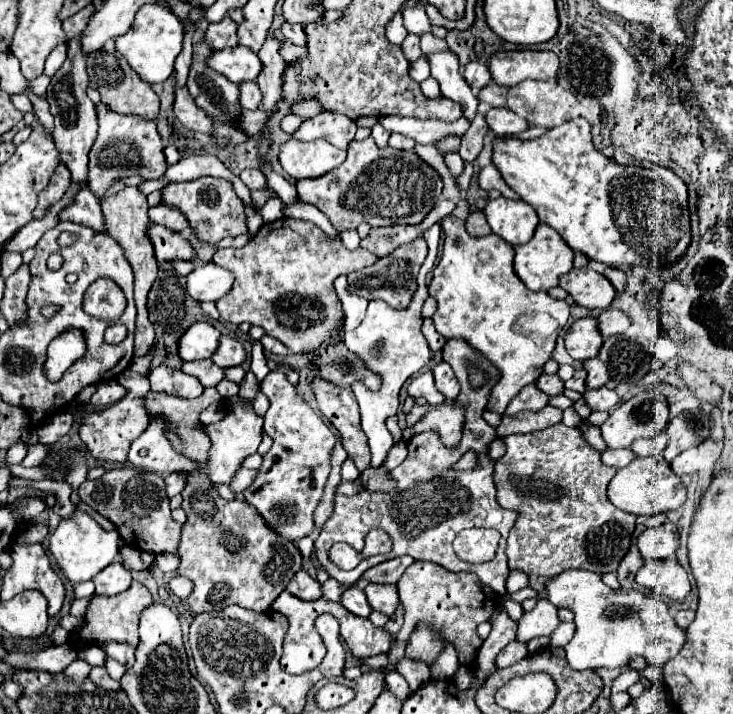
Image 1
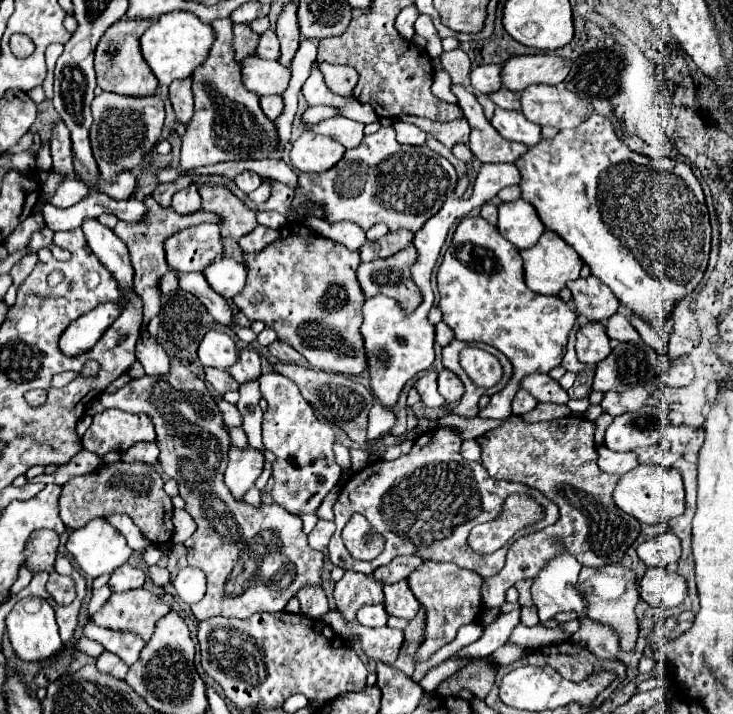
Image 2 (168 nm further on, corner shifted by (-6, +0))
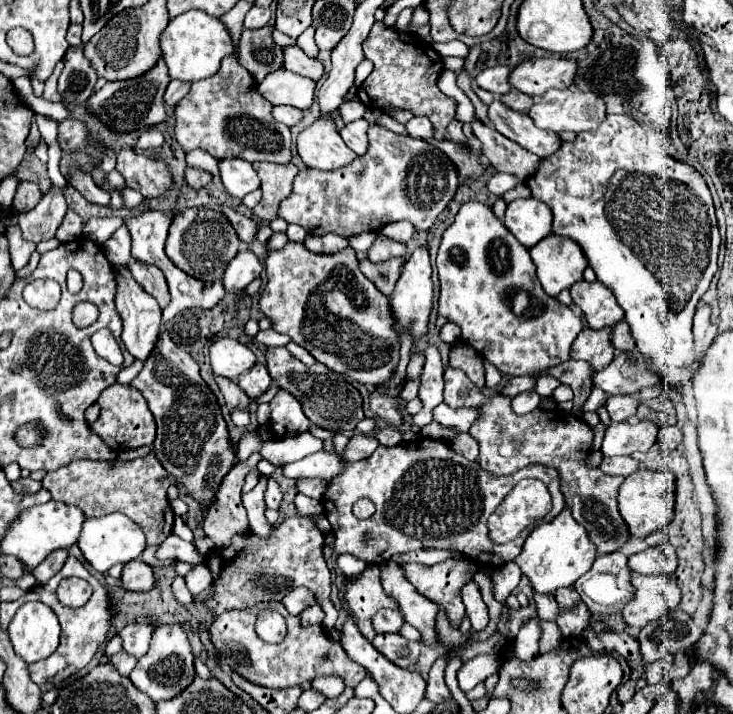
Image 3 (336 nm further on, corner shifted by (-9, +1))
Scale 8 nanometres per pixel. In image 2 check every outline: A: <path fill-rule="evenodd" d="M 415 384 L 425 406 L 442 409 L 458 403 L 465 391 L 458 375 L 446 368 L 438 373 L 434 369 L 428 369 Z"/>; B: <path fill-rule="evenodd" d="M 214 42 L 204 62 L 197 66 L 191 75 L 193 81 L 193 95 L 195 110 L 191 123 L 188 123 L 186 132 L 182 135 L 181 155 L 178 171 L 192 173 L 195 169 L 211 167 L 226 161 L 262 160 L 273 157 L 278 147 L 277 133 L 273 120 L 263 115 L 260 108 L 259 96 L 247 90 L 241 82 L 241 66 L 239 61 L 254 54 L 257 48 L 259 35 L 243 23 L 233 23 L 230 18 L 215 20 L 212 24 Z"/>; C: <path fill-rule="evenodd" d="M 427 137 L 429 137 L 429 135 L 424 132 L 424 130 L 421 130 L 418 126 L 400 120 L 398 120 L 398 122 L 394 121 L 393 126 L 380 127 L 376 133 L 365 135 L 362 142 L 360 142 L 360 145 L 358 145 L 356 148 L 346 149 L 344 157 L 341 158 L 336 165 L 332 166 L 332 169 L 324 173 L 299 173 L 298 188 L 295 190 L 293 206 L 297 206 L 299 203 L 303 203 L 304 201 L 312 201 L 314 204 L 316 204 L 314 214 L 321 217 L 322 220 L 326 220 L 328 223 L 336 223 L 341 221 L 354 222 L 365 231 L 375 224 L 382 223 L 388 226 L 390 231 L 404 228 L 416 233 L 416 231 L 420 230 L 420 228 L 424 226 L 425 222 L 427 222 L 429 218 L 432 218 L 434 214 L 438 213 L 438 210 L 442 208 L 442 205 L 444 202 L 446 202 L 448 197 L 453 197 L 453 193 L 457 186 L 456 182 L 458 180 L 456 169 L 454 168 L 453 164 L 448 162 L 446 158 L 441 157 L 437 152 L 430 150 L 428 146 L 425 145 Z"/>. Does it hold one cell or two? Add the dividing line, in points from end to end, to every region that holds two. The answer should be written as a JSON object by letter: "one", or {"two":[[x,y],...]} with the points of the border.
{"A":{"two":[[437,373],[436,386],[447,404]]},"B":{"two":[[233,23],[231,25],[232,36],[230,45],[233,56],[238,61]]},"C":{"two":[[393,126],[395,138],[401,143],[424,145]]}}

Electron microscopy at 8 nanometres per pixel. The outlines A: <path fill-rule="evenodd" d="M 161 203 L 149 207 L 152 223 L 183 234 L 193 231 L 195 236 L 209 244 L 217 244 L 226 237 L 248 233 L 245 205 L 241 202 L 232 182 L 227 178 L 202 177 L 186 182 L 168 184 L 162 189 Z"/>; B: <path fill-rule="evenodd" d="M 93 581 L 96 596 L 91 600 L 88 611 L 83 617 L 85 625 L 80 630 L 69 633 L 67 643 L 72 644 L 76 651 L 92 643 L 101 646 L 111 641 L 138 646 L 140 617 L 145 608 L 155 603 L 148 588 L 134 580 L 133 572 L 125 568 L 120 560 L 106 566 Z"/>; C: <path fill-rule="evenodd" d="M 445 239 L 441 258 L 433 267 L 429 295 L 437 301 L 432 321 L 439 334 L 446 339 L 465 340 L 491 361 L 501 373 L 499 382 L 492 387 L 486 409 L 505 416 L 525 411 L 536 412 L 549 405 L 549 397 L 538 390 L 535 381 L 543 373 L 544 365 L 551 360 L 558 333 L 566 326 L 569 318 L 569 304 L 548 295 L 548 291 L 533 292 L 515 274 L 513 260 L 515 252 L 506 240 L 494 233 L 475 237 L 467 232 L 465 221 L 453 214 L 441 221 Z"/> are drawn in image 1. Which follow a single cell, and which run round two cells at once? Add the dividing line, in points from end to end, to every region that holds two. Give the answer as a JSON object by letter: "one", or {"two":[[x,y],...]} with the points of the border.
{"A":{"two":[[161,203],[176,206],[185,216],[190,229]]},"B":{"two":[[133,579],[124,591],[113,595],[96,595]]},"C":{"two":[[534,382],[528,383],[509,402],[504,410],[505,414]]}}

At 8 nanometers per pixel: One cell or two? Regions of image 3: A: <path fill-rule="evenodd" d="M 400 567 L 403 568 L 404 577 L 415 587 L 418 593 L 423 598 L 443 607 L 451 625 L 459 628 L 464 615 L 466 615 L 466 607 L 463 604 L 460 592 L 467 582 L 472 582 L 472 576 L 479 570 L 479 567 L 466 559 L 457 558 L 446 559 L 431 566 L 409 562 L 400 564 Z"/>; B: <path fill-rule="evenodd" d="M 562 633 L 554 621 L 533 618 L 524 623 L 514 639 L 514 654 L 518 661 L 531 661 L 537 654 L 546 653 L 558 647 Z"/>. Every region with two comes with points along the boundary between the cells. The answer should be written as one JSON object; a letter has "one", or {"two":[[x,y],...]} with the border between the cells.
{"A":"one","B":{"two":[[538,618],[539,635],[537,647],[540,653]]}}

